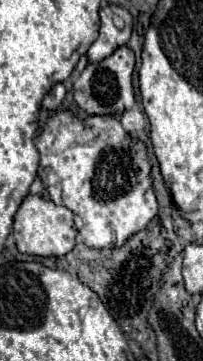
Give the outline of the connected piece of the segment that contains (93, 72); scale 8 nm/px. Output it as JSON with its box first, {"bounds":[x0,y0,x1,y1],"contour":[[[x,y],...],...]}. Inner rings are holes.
{"bounds":[74,46,134,116],"contour":[[[120,46],[114,54],[104,58],[102,62],[88,64],[80,78],[74,82],[74,102],[88,116],[92,114],[112,114],[120,116],[122,112],[134,106],[134,90],[132,90],[132,72],[134,72],[134,54],[130,48]]]}

